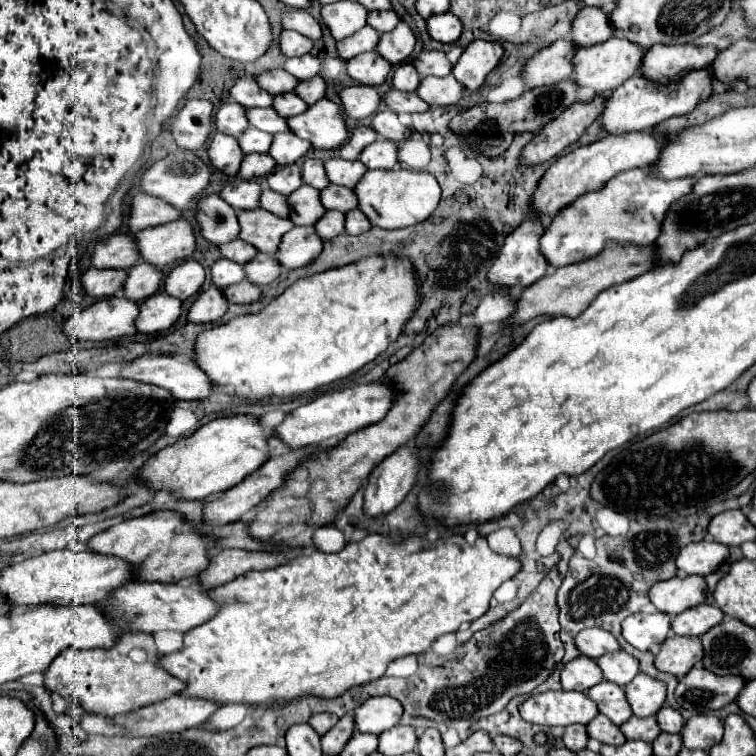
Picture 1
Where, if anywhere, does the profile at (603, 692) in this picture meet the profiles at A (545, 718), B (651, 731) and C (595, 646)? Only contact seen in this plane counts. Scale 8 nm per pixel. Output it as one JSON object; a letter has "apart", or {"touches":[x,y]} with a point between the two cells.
{"A":{"touches":[593,701]},"B":{"touches":[625,720]},"C":"apart"}

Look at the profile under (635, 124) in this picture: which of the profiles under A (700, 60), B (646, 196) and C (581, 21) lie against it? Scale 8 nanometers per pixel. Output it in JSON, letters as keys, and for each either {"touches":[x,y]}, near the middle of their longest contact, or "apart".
{"A":{"touches":[674,79]},"B":"apart","C":"apart"}

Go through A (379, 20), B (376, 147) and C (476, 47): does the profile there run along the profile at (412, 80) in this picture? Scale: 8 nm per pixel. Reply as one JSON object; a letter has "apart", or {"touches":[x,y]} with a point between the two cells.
{"A":"apart","B":"apart","C":"apart"}

